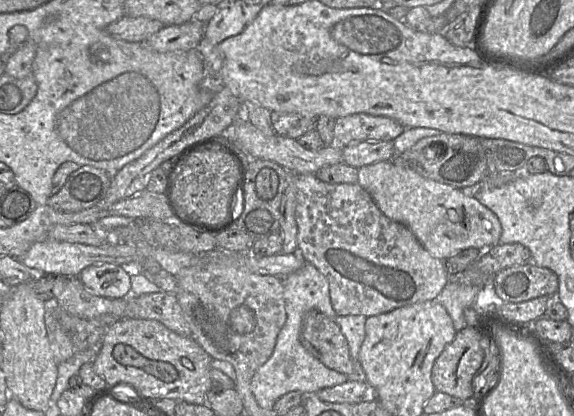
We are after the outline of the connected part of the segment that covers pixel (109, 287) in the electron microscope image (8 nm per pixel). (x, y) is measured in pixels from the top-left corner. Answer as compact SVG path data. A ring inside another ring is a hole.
M112 263L91 265L84 268L79 279L94 295L122 298L131 295L131 280L127 266Z

